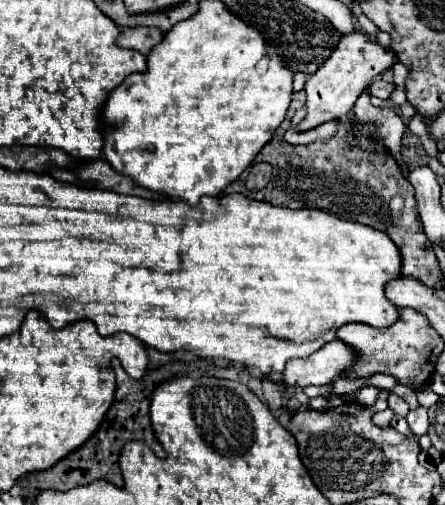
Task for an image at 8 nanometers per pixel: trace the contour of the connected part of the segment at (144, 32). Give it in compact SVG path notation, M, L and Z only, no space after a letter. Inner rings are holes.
M122 27L116 45L148 55L150 49L158 45L158 41L162 41L162 31L156 31L156 27Z

